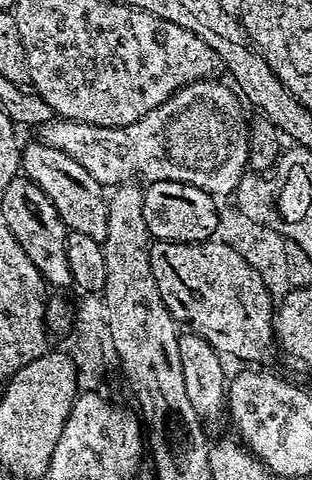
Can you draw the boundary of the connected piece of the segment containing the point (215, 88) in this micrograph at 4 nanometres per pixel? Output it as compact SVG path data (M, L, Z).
M208 77L182 84L155 109L124 127L98 127L56 117L42 124L37 135L75 158L104 185L144 175L147 181L181 181L216 197L230 196L249 167L249 119L243 116L240 96L217 80Z

